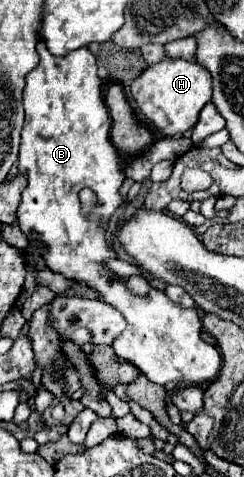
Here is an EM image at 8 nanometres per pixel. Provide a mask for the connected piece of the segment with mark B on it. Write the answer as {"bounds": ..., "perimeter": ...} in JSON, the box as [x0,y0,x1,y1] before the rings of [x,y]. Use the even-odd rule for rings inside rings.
{"bounds":[18,40,222,388],"perimeter":[[[42,40],[38,42],[36,50],[40,54],[40,64],[26,76],[24,88],[26,122],[22,128],[18,172],[26,176],[26,188],[22,190],[22,202],[18,208],[18,226],[28,240],[40,242],[46,248],[42,252],[42,258],[52,272],[92,288],[94,292],[98,292],[102,302],[114,306],[116,310],[120,310],[120,314],[124,314],[126,328],[122,330],[122,334],[116,336],[116,342],[112,342],[114,354],[118,358],[134,364],[154,384],[160,386],[198,384],[204,388],[208,382],[216,378],[222,358],[214,346],[202,340],[202,320],[198,316],[198,310],[182,308],[180,304],[166,298],[164,290],[152,286],[146,296],[132,294],[126,288],[126,278],[120,278],[118,274],[104,266],[106,260],[116,258],[116,252],[112,250],[104,232],[108,230],[108,222],[114,216],[114,212],[126,202],[126,198],[120,194],[120,186],[126,176],[120,168],[120,152],[110,142],[112,120],[100,92],[100,78],[96,76],[96,58],[88,48],[80,48],[58,58],[48,52]],[[82,188],[90,188],[98,200],[98,206],[90,214],[84,214],[80,206],[78,192]]]}

